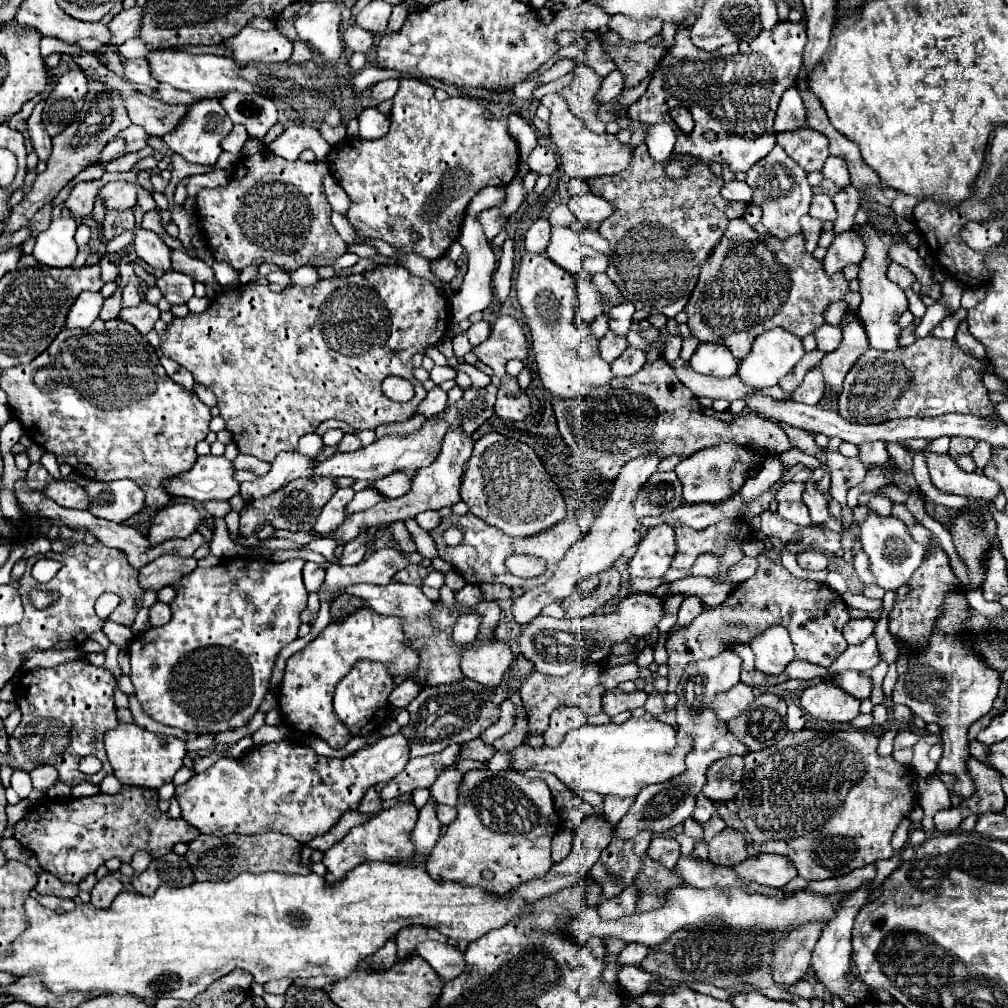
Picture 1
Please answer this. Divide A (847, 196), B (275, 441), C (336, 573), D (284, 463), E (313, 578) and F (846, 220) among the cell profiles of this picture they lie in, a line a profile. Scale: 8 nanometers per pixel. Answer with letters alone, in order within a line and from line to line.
A F
B
C
D
E

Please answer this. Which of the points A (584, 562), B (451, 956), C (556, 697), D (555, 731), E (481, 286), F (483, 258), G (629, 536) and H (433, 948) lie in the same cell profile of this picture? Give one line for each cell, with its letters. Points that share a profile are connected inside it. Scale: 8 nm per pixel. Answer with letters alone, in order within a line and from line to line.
A G
B H
C
D
E F

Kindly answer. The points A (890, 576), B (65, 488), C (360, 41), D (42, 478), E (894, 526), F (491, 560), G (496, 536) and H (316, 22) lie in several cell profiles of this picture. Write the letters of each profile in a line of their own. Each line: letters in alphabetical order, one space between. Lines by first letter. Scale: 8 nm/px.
A E
B
C
D
F G
H

